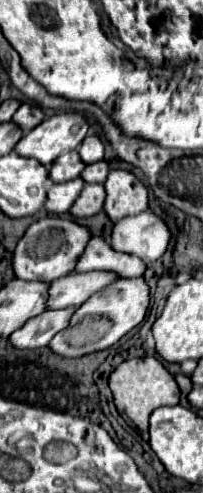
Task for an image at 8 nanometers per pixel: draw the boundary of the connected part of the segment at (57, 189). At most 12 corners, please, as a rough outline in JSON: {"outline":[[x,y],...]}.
{"outline":[[81,178],[49,186],[45,210],[65,214],[81,194]]}

